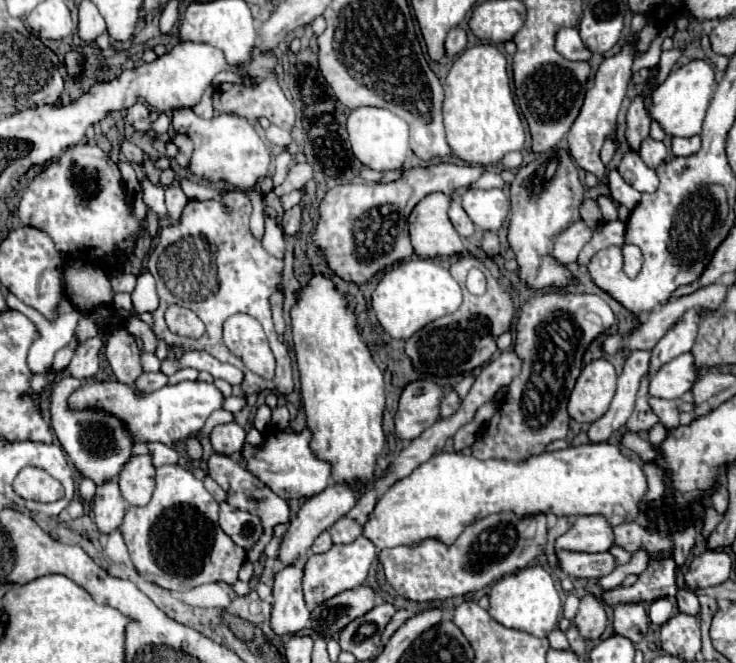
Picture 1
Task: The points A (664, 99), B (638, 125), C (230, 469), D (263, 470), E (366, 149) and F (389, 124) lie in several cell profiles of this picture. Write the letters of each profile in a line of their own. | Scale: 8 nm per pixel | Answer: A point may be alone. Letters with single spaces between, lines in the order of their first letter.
A
B
C
D
E F

